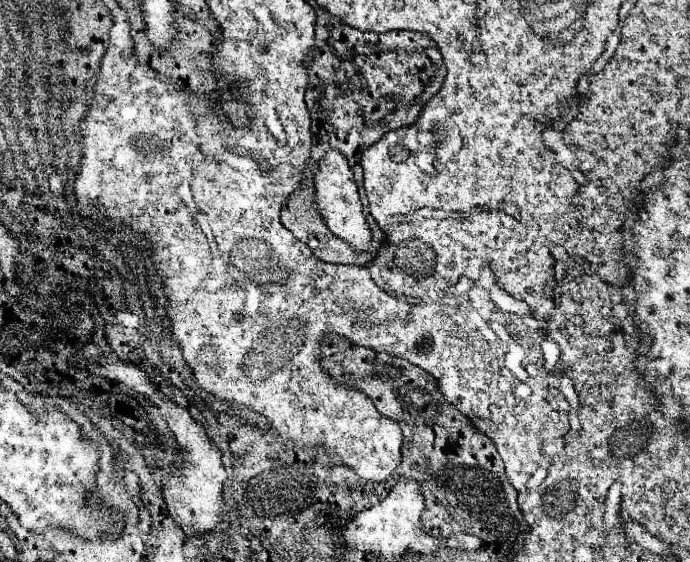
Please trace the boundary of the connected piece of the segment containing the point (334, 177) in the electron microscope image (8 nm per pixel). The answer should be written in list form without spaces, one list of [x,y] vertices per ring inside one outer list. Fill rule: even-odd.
[[[327,150],[325,156],[319,160],[319,166],[317,166],[315,178],[313,178],[313,188],[315,188],[317,210],[319,210],[321,218],[325,220],[327,228],[337,238],[347,242],[353,248],[353,252],[357,252],[357,254],[367,252],[371,246],[371,228],[363,214],[363,206],[359,200],[353,170],[351,170],[347,158],[339,150]]]

